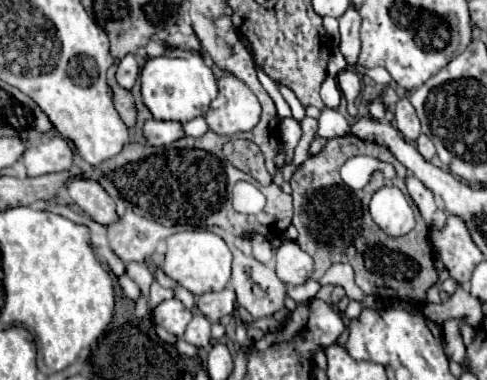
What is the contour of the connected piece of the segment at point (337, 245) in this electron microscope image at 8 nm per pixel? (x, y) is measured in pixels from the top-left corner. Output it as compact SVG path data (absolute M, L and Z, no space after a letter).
M347 134L327 140L323 152L311 156L291 180L295 192L301 192L301 198L293 198L293 226L299 232L297 244L315 260L311 278L321 280L331 264L349 262L355 270L355 282L365 294L399 300L407 300L409 296L409 302L423 304L427 298L427 290L439 280L437 268L433 264L433 246L429 244L429 228L423 220L417 220L417 226L405 236L393 238L387 236L383 230L379 234L379 226L371 220L371 214L367 210L369 188L351 190L339 178L339 168L345 164L345 160L359 154L379 156L381 160L395 164L397 180L405 178L405 166L399 164L389 150L375 142L367 142L353 134Z

